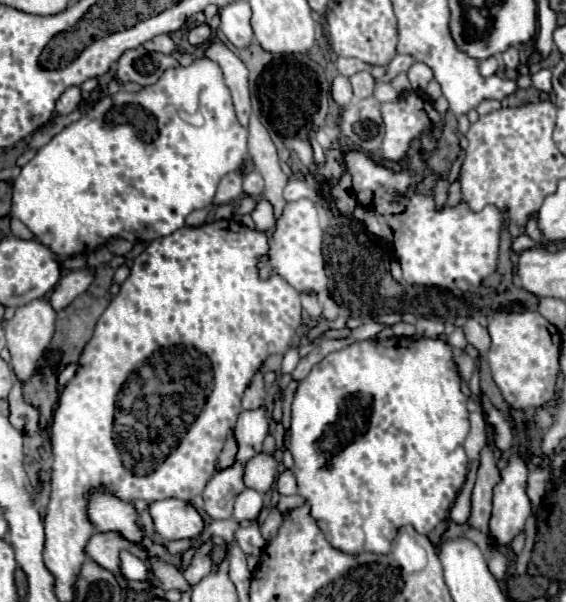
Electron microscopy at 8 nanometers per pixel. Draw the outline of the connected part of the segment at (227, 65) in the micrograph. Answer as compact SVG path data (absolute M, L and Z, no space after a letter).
M210 43L206 47L206 57L216 61L224 73L224 83L232 91L236 117L246 127L250 117L250 93L248 93L248 69L246 65L224 45L224 43Z

